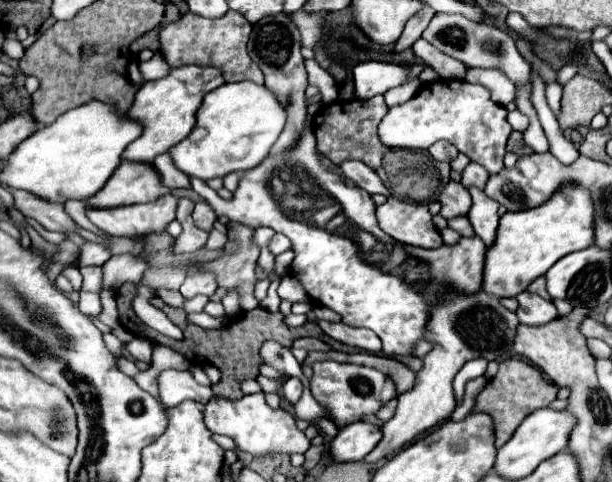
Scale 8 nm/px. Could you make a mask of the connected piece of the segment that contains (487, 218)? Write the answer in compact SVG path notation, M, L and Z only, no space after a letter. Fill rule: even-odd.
M468 188L470 196L472 196L472 208L468 212L468 220L474 228L474 232L482 238L482 242L486 246L490 246L494 242L496 236L496 226L498 226L498 208L500 204L496 204L496 200L492 200L490 196L484 194L484 190L478 188Z

